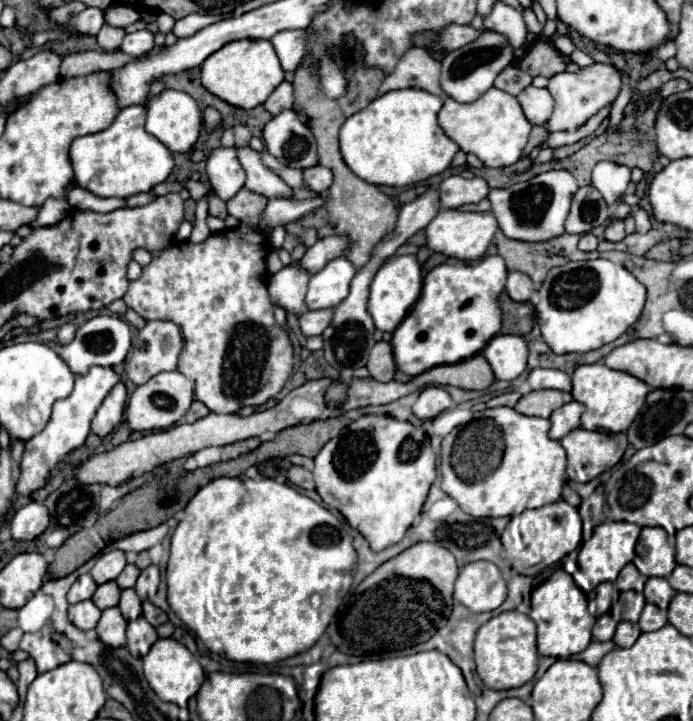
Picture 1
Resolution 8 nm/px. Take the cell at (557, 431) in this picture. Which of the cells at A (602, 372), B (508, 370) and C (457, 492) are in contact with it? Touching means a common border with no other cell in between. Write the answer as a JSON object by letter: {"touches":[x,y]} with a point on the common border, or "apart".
{"A":{"touches":[583,412]},"B":"apart","C":{"touches":[549,430]}}

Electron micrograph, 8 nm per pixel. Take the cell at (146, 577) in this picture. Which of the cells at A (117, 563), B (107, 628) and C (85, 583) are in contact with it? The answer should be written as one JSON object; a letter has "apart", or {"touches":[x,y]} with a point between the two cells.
{"A":"apart","B":"apart","C":"apart"}

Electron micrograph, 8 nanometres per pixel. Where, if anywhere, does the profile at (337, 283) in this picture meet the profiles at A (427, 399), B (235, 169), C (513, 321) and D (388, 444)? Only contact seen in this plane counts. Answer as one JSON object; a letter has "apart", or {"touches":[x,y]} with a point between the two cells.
{"A":"apart","B":"apart","C":"apart","D":"apart"}

